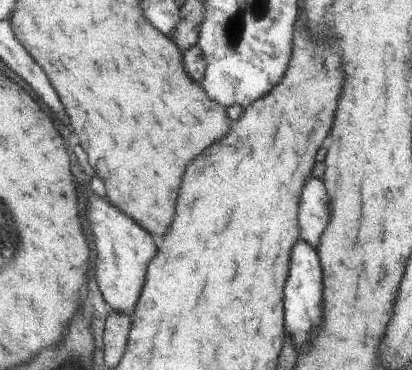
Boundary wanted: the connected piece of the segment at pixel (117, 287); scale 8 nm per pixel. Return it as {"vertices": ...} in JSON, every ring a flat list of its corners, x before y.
{"vertices":[[90,193,88,217,96,245,94,265,102,297,113,311,132,315,146,279,148,263,158,251,154,239,134,218,128,217,122,210,116,209,105,198,96,197,94,193]]}

